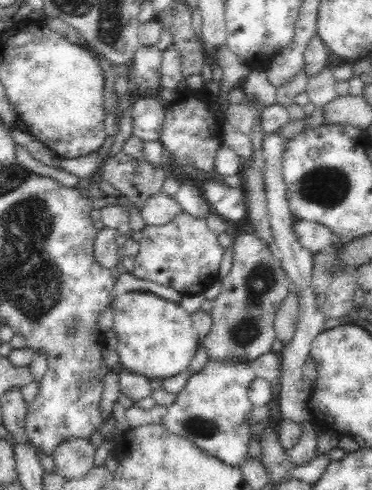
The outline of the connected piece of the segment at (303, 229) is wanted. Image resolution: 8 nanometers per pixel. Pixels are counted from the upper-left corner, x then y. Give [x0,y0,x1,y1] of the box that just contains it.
[294,218,341,254]

